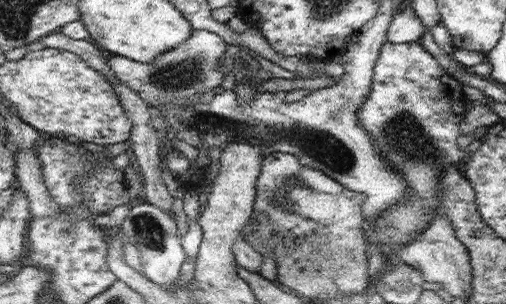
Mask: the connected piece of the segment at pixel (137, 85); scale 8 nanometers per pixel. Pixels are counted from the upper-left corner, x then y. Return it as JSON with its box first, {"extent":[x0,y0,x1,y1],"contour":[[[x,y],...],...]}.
{"extent":[107,30,227,108],"contour":[[[192,30],[190,37],[184,43],[159,55],[150,63],[137,62],[116,54],[107,59],[107,62],[116,77],[135,91],[148,107],[158,108],[159,103],[168,102],[173,97],[197,98],[204,93],[221,89],[220,85],[227,73],[226,45],[222,36],[217,33]]]}

